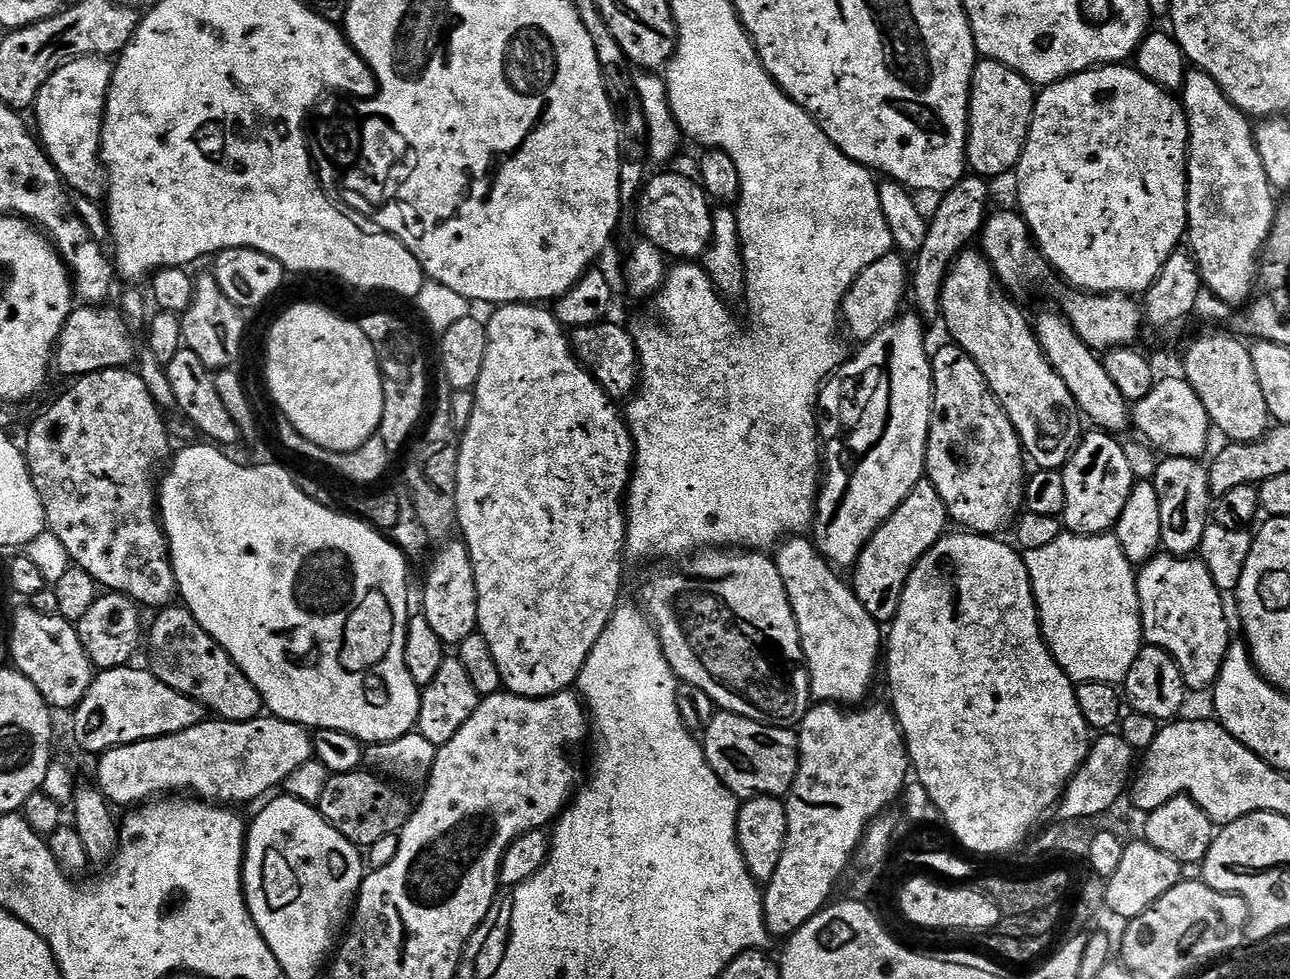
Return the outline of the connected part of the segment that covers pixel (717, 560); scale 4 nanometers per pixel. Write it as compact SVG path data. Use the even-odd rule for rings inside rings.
M704 550L683 561L684 572L654 573L640 588L639 607L650 617L652 626L656 629L656 637L660 639L660 649L664 651L666 662L670 662L672 673L676 675L677 681L698 686L698 690L706 690L706 694L710 694L717 709L733 712L750 718L754 722L762 722L775 728L795 729L810 707L808 666L804 663L804 651L800 645L794 610L786 598L786 586L782 586L782 574L778 574L775 559L763 551L748 550L740 554L744 556L728 555L732 554L725 554L720 550Z

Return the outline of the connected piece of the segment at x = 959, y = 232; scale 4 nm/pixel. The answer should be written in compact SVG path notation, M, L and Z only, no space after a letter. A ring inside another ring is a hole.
M964 175L949 192L939 197L940 205L928 220L926 242L922 245L922 250L916 252L910 268L910 300L911 303L912 300L916 303L915 315L919 316L925 325L932 326L935 320L937 323L941 319L942 286L946 282L948 271L954 261L971 245L968 243L971 240L973 243L984 230L984 222L990 215L988 199L992 196L988 184L985 177Z

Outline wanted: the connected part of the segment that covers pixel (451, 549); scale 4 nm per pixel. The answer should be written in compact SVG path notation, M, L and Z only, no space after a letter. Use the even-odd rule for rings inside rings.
M464 543L448 544L433 558L428 577L424 580L422 615L446 646L458 646L478 631L478 586L472 559L468 557L468 548Z

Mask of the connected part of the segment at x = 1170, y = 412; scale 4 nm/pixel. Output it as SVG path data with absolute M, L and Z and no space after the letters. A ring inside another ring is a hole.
M1179 375L1176 376L1157 379L1154 390L1150 390L1146 398L1131 405L1132 424L1157 453L1165 457L1200 460L1208 448L1208 435L1214 432L1212 420L1206 414L1206 406L1202 406L1202 398L1194 394L1194 386L1190 386L1190 382Z

